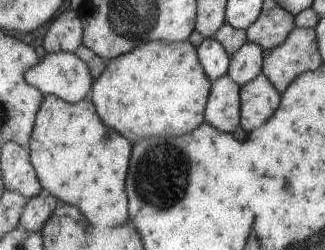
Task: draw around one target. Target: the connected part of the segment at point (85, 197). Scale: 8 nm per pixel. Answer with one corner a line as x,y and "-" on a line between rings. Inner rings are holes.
45,95
36,115
34,135
30,140
29,159
44,192
51,193
66,204
77,206
90,224
98,228
112,228
128,222
128,198
126,198
126,176
130,142
114,130
108,130
98,116
91,100
71,103
60,97

